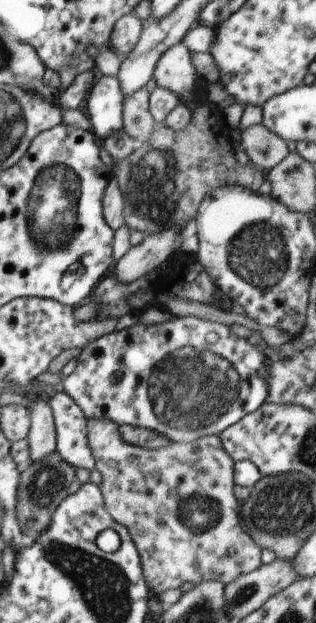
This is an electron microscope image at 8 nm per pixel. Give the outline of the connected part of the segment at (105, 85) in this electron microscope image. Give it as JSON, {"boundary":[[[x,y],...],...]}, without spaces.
{"boundary":[[[100,76],[96,78],[87,98],[87,117],[91,131],[101,140],[124,129],[123,108],[125,94],[119,78]]]}

